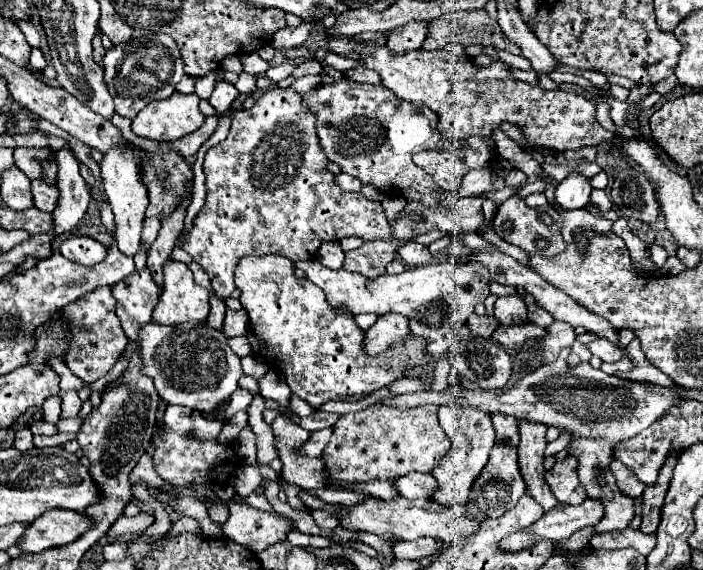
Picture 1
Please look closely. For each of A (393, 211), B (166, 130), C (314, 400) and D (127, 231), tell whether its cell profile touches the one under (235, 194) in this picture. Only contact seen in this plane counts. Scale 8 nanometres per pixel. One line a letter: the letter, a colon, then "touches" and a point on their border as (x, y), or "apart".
A: touches (384, 212)
B: apart
C: touches (255, 255)
D: apart

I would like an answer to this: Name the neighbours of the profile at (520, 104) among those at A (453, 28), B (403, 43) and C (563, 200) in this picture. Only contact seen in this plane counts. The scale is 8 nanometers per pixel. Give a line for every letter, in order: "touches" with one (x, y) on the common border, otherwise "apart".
A: touches (432, 50)
B: touches (401, 52)
C: apart

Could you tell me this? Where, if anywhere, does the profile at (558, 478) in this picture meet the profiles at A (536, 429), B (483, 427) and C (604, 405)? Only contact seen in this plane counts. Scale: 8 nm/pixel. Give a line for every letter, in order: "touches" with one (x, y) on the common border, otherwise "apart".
A: touches (550, 488)
B: apart
C: touches (577, 475)

